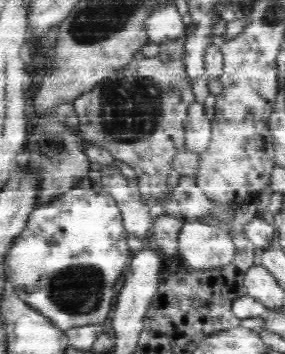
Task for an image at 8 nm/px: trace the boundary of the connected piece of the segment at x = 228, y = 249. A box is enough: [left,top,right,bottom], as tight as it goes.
[179,219,236,270]

